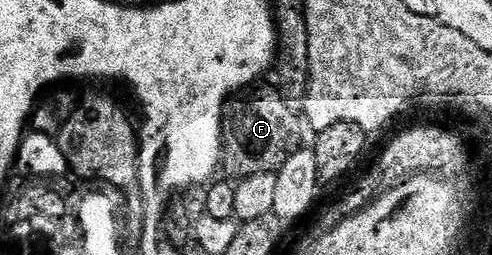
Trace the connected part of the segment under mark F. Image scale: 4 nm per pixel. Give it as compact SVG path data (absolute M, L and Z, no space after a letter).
M253 86L243 93L231 96L224 105L222 167L223 170L229 171L229 173L227 172L229 176L236 175L232 177L237 180L244 179L254 173L277 172L282 165L286 165L286 161L290 161L290 157L294 157L305 146L304 131L306 132L306 123L302 118L301 112L291 102L284 99L275 86L260 86Z

